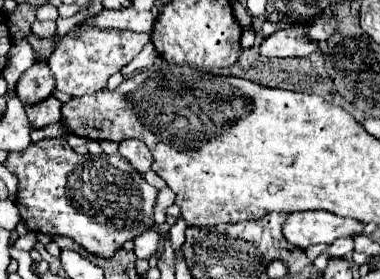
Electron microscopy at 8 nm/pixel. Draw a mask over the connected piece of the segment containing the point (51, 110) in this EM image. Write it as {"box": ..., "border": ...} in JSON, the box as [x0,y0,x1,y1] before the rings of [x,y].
{"box":[26,96,62,130],"border":[[[54,96],[46,98],[46,102],[38,102],[38,106],[26,110],[28,120],[30,120],[30,128],[40,130],[40,128],[46,128],[50,124],[60,122],[60,118],[62,118],[60,108],[62,108],[62,102],[56,100]]]}

